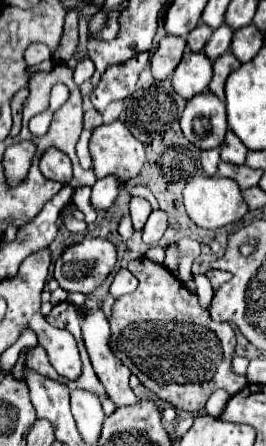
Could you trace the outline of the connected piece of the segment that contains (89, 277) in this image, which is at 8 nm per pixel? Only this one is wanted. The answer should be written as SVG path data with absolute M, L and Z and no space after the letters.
M83 238L69 246L55 262L55 280L65 292L91 294L113 272L115 246L103 238Z

